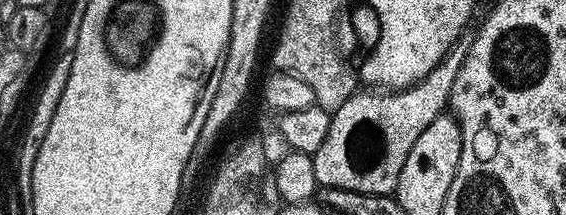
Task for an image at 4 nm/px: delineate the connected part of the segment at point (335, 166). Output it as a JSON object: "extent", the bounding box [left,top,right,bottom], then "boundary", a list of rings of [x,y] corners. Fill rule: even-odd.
{"extent":[312,43,465,196],"boundary":[[[464,43],[454,44],[453,49],[445,55],[445,61],[435,66],[435,70],[427,74],[427,78],[411,88],[385,90],[380,94],[358,90],[351,98],[347,98],[347,102],[343,102],[343,106],[339,106],[339,110],[330,115],[327,138],[323,138],[323,146],[319,146],[319,150],[312,153],[318,185],[322,189],[351,190],[364,196],[387,196],[396,193],[399,170],[403,170],[403,162],[407,162],[411,146],[415,146],[419,134],[423,134],[423,130],[427,130],[427,126],[431,126],[431,122],[435,122],[435,118],[446,111],[451,86],[455,84],[455,74],[459,74],[459,66],[463,66],[465,61],[465,50]]]}

